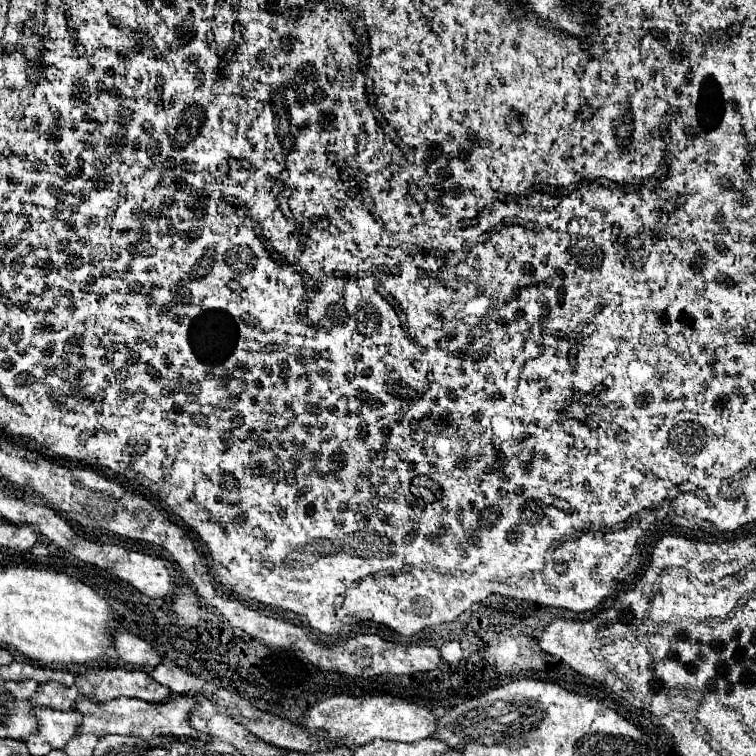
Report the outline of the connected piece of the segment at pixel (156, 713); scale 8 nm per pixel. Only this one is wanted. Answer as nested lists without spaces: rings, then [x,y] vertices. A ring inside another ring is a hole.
[[[178,695],[162,705],[130,697],[120,697],[108,703],[92,703],[88,699],[78,699],[76,709],[84,715],[84,721],[78,727],[78,731],[92,733],[96,737],[106,735],[136,735],[142,739],[154,739],[158,736],[198,737],[198,731],[190,729],[190,715],[196,709],[196,703],[188,695]]]

